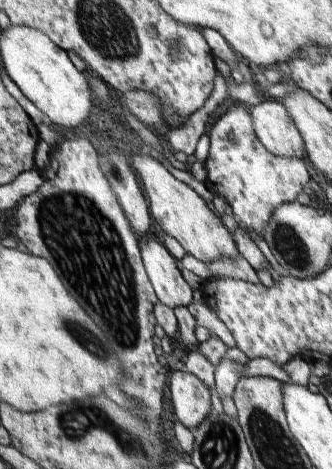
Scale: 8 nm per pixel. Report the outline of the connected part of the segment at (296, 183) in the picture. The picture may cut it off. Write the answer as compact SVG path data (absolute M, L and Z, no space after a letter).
M239 102L224 113L208 133L209 156L203 163L207 169L205 185L230 204L233 217L245 232L262 236L265 225L277 207L296 202L301 191L309 191L311 176L298 158L275 156L262 145L251 121L248 104Z

